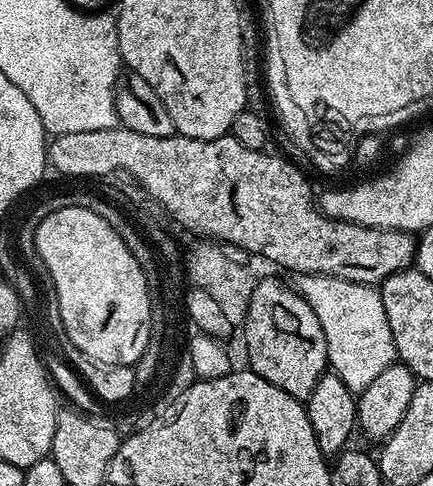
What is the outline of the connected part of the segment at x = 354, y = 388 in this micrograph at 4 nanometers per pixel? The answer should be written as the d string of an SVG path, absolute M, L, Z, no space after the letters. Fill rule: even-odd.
M301 275L298 290L314 309L328 342L328 363L336 376L348 386L349 391L359 393L397 358L396 346L390 333L390 321L386 321L386 309L375 286L363 283L347 283L345 279L331 279L329 275Z

